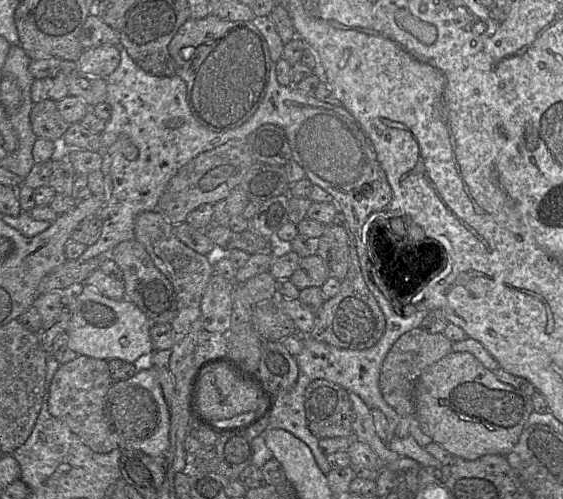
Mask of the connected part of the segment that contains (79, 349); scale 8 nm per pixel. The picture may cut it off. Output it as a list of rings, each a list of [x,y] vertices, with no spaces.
[[[84,283],[63,291],[63,306],[70,311],[66,333],[68,346],[78,356],[95,359],[121,359],[134,363],[142,355],[154,351],[150,337],[151,322],[146,315],[127,299],[114,300]]]

